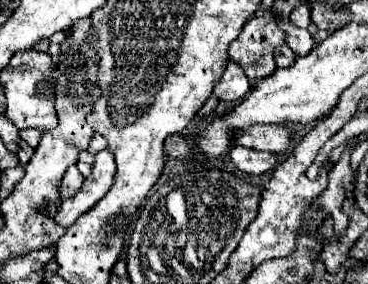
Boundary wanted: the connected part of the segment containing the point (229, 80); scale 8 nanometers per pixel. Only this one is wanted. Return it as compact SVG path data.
M227 61L223 77L217 81L213 95L217 95L217 99L225 103L239 103L241 99L245 99L247 93L249 93L249 81L245 79L243 69L237 63Z

